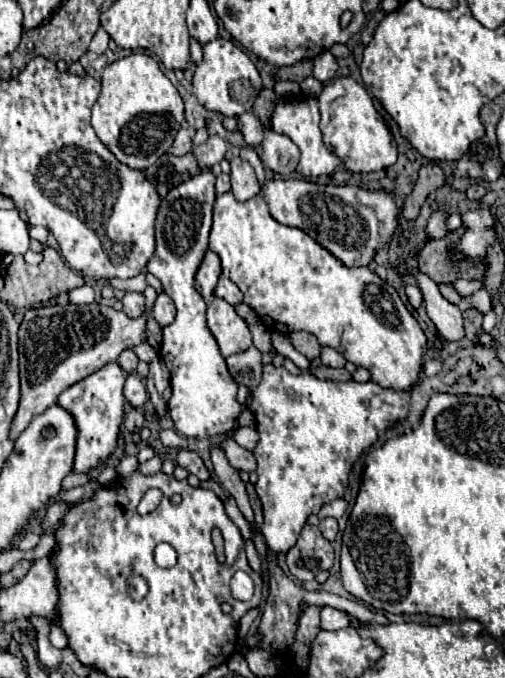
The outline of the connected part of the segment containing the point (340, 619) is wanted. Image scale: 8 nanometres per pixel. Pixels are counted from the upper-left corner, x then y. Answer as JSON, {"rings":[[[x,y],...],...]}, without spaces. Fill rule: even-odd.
{"rings":[[[322,608],[320,618],[322,618],[320,628],[326,628],[326,630],[338,630],[338,628],[344,628],[344,626],[348,626],[352,622],[350,614],[334,610],[334,608]]]}

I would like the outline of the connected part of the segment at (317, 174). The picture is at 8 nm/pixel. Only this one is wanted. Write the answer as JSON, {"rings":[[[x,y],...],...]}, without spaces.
{"rings":[[[296,96],[296,102],[278,102],[272,118],[270,118],[270,128],[278,134],[288,136],[298,148],[300,148],[300,162],[296,172],[300,172],[306,178],[322,178],[322,176],[332,176],[334,170],[338,168],[338,164],[342,164],[342,160],[324,146],[322,142],[322,132],[318,128],[320,122],[320,112],[318,112],[318,98],[312,96]]]}

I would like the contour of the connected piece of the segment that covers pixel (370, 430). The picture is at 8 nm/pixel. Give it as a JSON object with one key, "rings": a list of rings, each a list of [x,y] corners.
{"rings":[[[264,364],[262,380],[260,380],[260,384],[256,386],[256,390],[252,392],[250,410],[252,410],[254,418],[256,418],[256,430],[258,430],[258,434],[260,434],[260,442],[258,442],[258,446],[254,448],[254,456],[256,456],[256,460],[258,460],[258,470],[256,470],[256,472],[258,472],[256,494],[258,494],[260,502],[262,502],[262,506],[264,506],[264,524],[260,526],[260,532],[262,532],[262,536],[264,536],[266,546],[268,546],[274,554],[278,554],[278,552],[286,554],[286,552],[296,544],[296,540],[298,540],[298,536],[300,536],[300,530],[302,530],[302,526],[306,524],[306,520],[308,520],[310,514],[316,514],[324,504],[328,504],[328,502],[332,502],[332,500],[344,496],[346,484],[348,484],[348,472],[350,472],[352,464],[356,462],[356,458],[358,458],[368,446],[372,446],[372,444],[376,442],[378,432],[390,428],[392,422],[396,422],[396,420],[404,420],[404,418],[408,416],[408,406],[410,406],[410,404],[408,404],[408,396],[406,396],[404,392],[390,390],[390,388],[380,388],[376,382],[364,382],[364,384],[354,382],[354,380],[350,380],[350,382],[328,382],[328,380],[322,382],[322,380],[318,380],[318,378],[314,378],[314,376],[292,376],[292,374],[288,374],[288,370],[286,370],[284,366],[276,368],[274,364]]]}

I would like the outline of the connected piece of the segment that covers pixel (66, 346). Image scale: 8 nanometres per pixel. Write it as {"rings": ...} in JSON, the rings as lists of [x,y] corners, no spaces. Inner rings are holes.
{"rings":[[[148,286],[144,290],[146,310],[140,318],[128,318],[124,312],[116,312],[114,308],[92,304],[92,306],[48,306],[38,310],[28,310],[24,322],[20,324],[20,406],[12,420],[10,440],[16,440],[46,408],[50,408],[58,396],[72,384],[80,382],[88,374],[100,370],[104,364],[118,360],[118,356],[130,348],[146,342],[146,322],[148,312],[152,312],[152,304],[156,302],[156,290]],[[80,326],[88,326],[88,330],[76,330]],[[80,332],[84,332],[80,336]]]}

